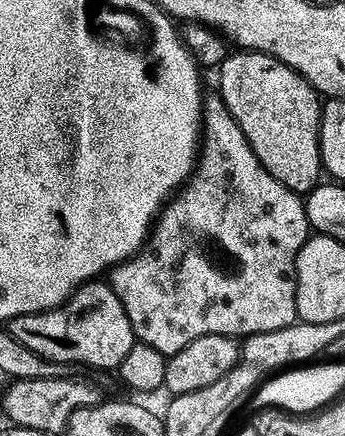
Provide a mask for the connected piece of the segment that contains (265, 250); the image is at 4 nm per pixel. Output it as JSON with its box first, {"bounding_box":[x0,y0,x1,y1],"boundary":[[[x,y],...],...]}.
{"bounding_box":[109,94,309,357],"boundary":[[[211,94],[203,102],[203,127],[195,169],[191,171],[186,184],[182,185],[160,208],[145,247],[130,256],[128,260],[122,260],[120,264],[116,264],[114,268],[110,269],[109,283],[111,289],[117,294],[117,298],[121,298],[121,306],[125,306],[125,314],[129,314],[129,322],[135,331],[136,341],[153,346],[153,350],[157,350],[165,357],[177,354],[177,350],[181,350],[181,346],[189,346],[189,342],[193,342],[193,338],[201,338],[205,334],[246,338],[265,330],[281,330],[281,326],[289,326],[296,323],[297,320],[295,314],[295,259],[301,246],[307,241],[308,235],[309,225],[300,193],[288,190],[284,184],[277,182],[277,178],[273,178],[273,174],[269,174],[269,170],[265,170],[265,166],[261,166],[257,154],[253,154],[253,146],[249,146],[249,138],[245,138],[241,126],[237,126],[233,114],[229,114],[223,99],[217,94]]]}

